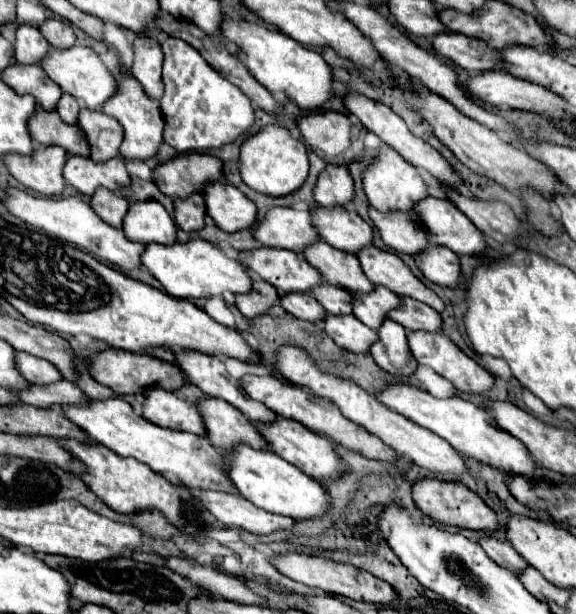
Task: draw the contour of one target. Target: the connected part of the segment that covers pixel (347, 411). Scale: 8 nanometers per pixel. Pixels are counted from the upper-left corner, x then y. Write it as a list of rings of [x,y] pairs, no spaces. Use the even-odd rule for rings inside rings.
[[[280,346],[276,350],[272,368],[280,376],[284,376],[288,382],[292,382],[296,386],[302,386],[302,388],[308,388],[316,396],[334,402],[348,420],[360,424],[370,434],[378,436],[384,444],[388,444],[390,448],[394,448],[404,458],[410,458],[418,466],[422,466],[426,470],[432,470],[432,472],[446,472],[446,474],[462,474],[466,470],[462,456],[446,440],[442,440],[434,432],[428,432],[426,428],[420,428],[416,422],[400,416],[398,412],[392,412],[388,406],[376,402],[358,384],[352,384],[350,380],[340,380],[338,376],[332,376],[330,372],[320,372],[320,368],[316,368],[314,360],[302,348],[296,348],[296,346]]]

